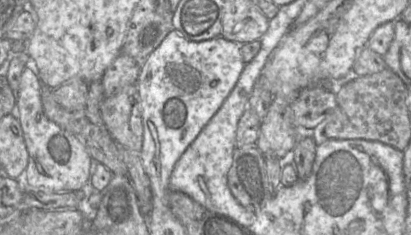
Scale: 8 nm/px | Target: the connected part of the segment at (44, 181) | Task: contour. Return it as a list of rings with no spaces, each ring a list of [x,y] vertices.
[[[30,68],[23,69],[16,102],[17,119],[28,151],[28,164],[25,169],[26,187],[43,192],[81,190],[90,177],[92,157],[75,136],[45,116],[41,101],[41,81]]]

